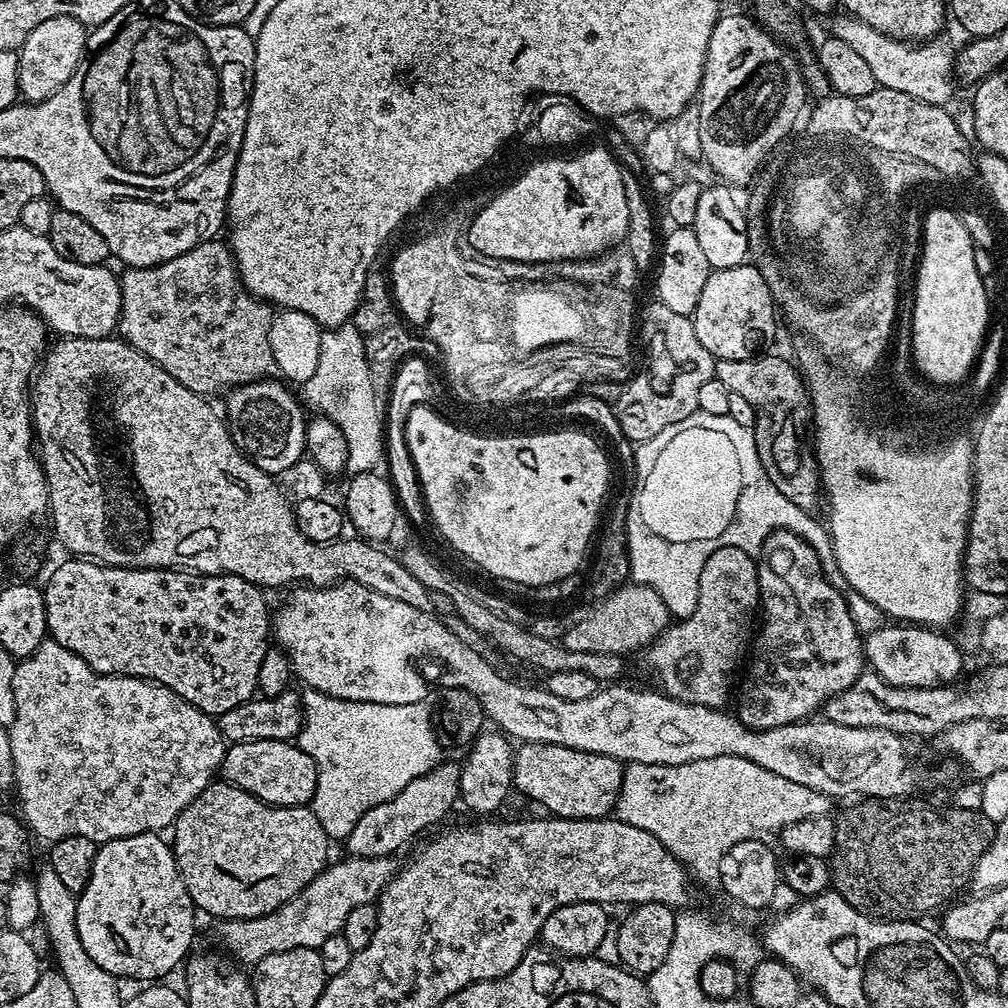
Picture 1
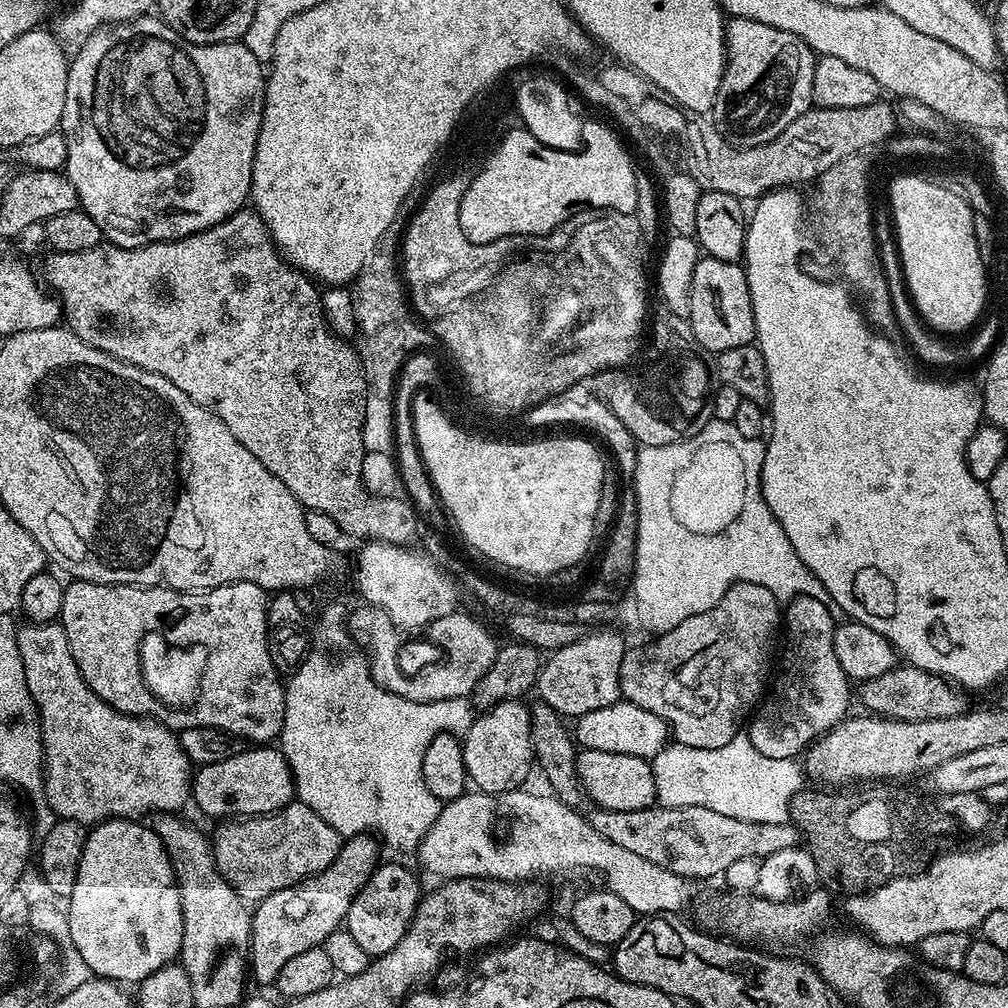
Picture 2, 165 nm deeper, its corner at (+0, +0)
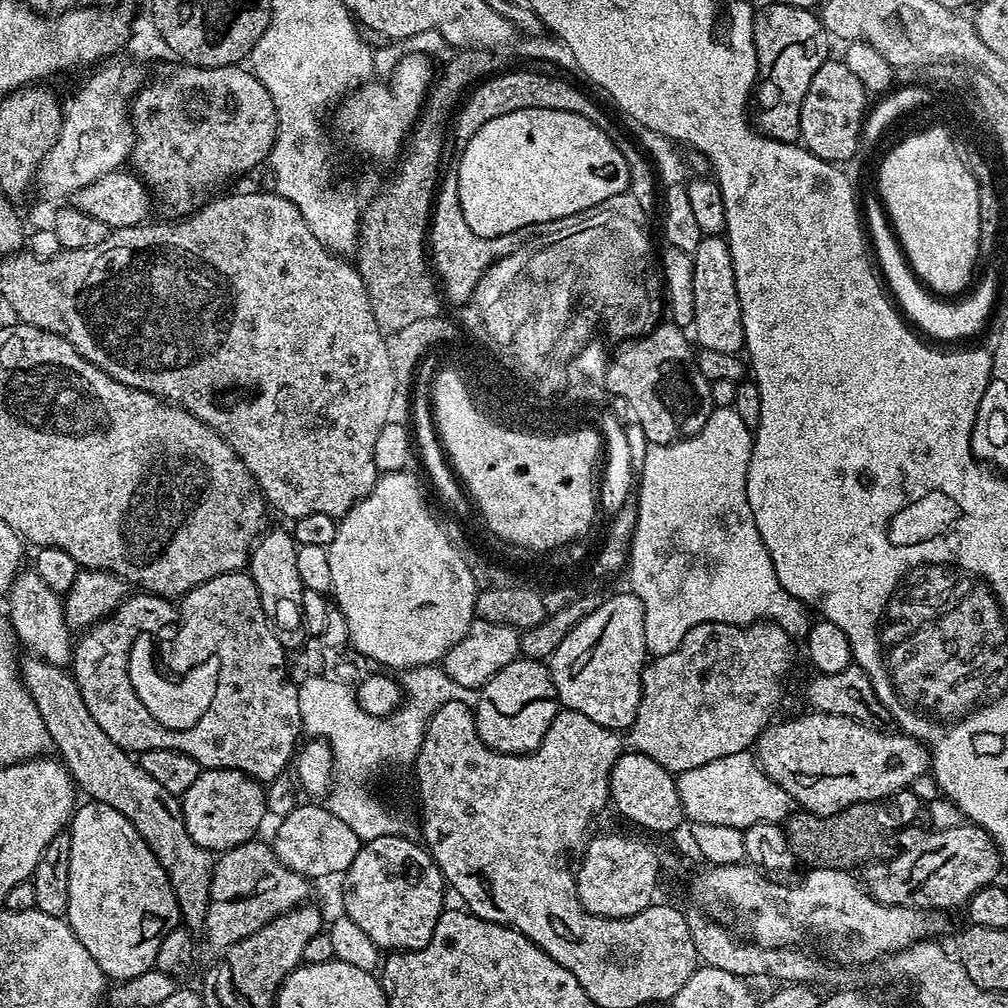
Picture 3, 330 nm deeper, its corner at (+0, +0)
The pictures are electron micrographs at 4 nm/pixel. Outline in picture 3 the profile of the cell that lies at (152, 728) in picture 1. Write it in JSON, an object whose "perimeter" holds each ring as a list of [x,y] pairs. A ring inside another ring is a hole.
{"perimeter":[[[34,570],[20,571],[10,590],[6,594],[8,609],[6,615],[12,624],[12,630],[17,641],[28,647],[31,655],[51,664],[67,665],[72,659],[74,636],[64,617],[64,601],[61,593],[50,590],[46,582]]]}

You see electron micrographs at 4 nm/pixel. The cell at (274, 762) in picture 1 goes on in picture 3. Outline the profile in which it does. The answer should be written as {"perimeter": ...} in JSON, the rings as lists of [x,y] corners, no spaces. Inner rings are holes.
{"perimeter":[[[206,768],[190,785],[182,797],[186,830],[198,846],[213,854],[223,854],[228,849],[253,839],[266,817],[266,792],[261,781],[253,780],[245,772],[233,768]]]}

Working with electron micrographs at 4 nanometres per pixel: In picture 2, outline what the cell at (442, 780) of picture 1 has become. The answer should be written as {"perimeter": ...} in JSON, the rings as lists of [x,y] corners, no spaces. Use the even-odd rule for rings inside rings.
{"perimeter":[[[372,834],[347,837],[326,870],[299,880],[286,890],[278,890],[255,905],[246,957],[251,979],[260,984],[275,985],[282,966],[286,966],[290,958],[298,958],[302,950],[321,947],[324,940],[347,921],[354,898],[381,863],[379,847],[377,837]]]}

